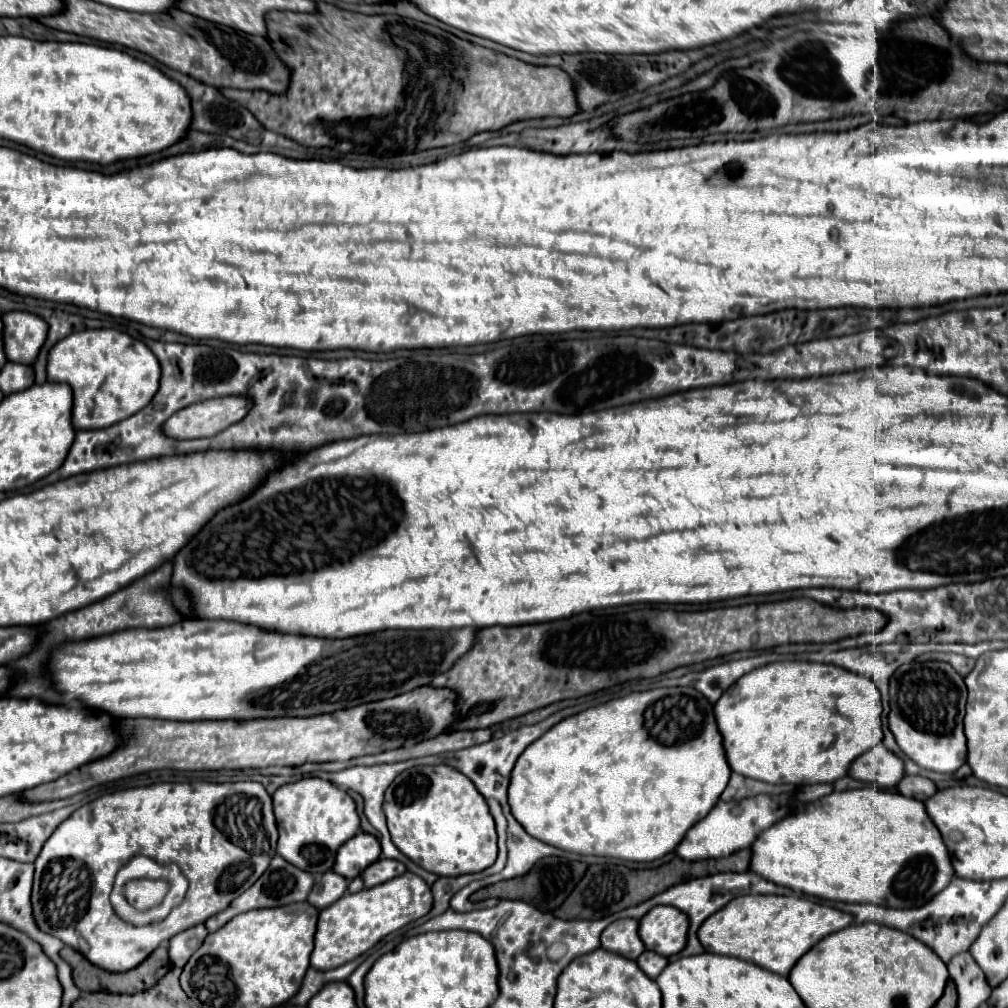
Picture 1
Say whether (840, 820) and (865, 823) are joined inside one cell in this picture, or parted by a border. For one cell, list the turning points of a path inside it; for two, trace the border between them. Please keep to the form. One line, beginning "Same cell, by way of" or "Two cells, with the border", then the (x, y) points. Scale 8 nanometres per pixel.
Same cell, by way of (847, 833), (865, 832)

